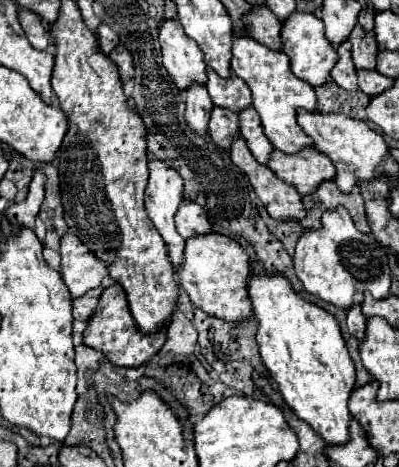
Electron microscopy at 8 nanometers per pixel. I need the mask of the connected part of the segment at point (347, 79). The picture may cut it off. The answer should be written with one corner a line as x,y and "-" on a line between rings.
348,41
340,43
336,47
336,53
338,53
338,63
332,67
330,77
342,89
352,91
352,89
356,89
356,67
354,67
352,57
350,57
350,43

